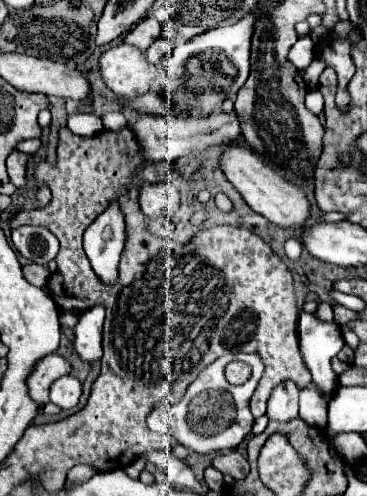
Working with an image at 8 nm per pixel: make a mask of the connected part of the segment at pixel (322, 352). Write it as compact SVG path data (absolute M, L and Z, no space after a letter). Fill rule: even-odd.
M300 313L298 337L302 357L312 373L312 381L322 389L324 395L332 395L338 387L338 379L330 367L330 361L344 347L340 325L324 323L314 315Z

